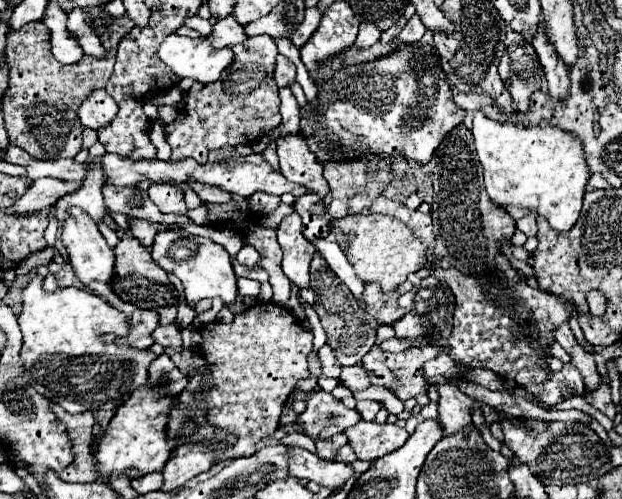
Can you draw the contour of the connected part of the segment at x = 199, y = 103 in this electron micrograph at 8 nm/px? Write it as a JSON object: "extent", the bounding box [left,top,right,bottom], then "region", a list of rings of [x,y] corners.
{"extent":[166,35,280,164],"region":[[[268,35],[250,37],[232,47],[232,51],[236,51],[236,63],[232,63],[232,67],[214,83],[194,83],[178,119],[166,127],[174,161],[192,157],[205,164],[210,149],[240,143],[252,145],[280,125],[280,97],[276,81],[272,79],[278,55],[274,39]]]}

